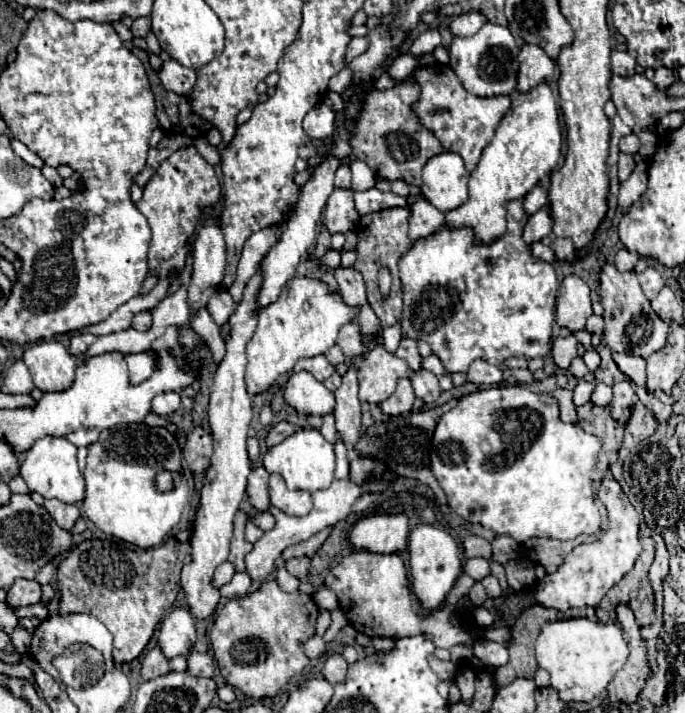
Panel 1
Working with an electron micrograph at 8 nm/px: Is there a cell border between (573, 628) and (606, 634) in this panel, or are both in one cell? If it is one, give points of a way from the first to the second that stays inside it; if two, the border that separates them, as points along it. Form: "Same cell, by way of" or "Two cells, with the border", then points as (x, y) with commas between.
Same cell, by way of (590, 632)

